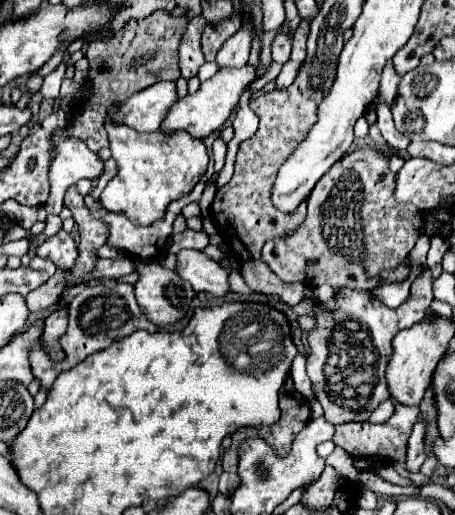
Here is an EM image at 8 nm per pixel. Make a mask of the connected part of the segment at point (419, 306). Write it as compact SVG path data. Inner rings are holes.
M426 269L410 289L410 297L398 309L388 309L382 301L374 299L370 291L354 291L340 287L338 289L338 309L330 309L328 303L316 305L316 327L308 333L310 353L306 359L306 371L312 381L312 391L324 409L326 421L332 425L350 423L350 421L366 421L370 413L388 399L386 387L386 365L392 355L392 337L402 329L412 327L416 321L424 319L424 311L430 307L432 295L432 279ZM330 355L338 357L334 373L324 373L328 367ZM344 389L354 389L354 397L344 397Z

